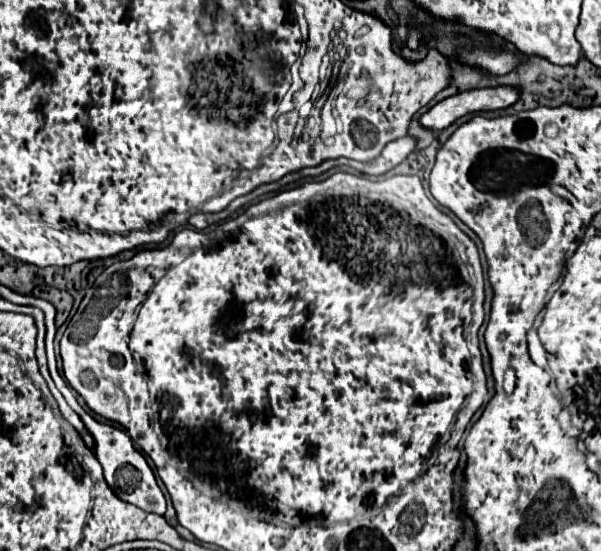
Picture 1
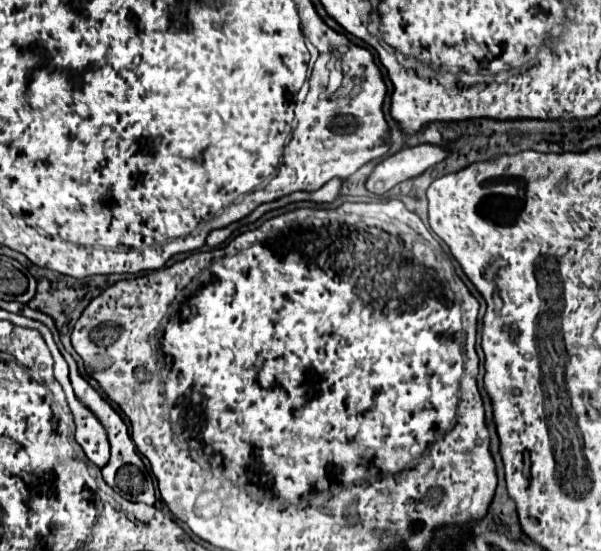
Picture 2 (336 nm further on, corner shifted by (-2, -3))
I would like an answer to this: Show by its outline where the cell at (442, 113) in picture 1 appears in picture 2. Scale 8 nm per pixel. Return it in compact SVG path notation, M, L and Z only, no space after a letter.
M414 146L414 148L402 148L400 152L384 158L376 168L374 172L368 176L366 180L366 190L372 192L372 194L384 194L388 192L390 188L394 188L396 184L404 182L404 180L410 180L414 176L420 176L424 170L432 168L434 164L442 162L444 160L444 150L436 150L436 146Z

